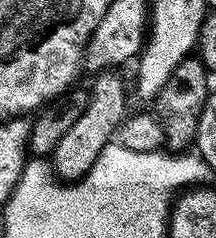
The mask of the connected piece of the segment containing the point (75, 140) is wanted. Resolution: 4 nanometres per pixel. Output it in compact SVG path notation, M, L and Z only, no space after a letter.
M106 70L92 77L93 88L88 89L89 105L83 118L79 118L79 122L75 122L75 126L71 126L63 138L59 138L59 146L55 146L51 157L51 168L58 180L72 182L84 178L91 166L95 166L95 158L99 158L101 151L116 137L117 127L127 115L125 80L119 73L117 70Z

